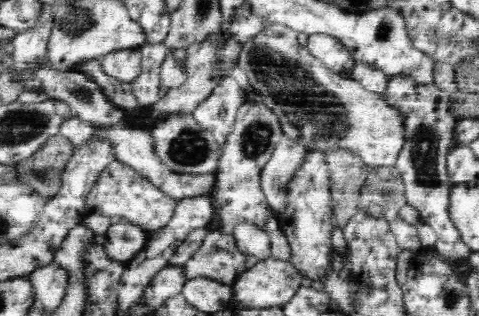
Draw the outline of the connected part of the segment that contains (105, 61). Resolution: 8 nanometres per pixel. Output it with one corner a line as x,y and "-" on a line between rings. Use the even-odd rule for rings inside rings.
139,49
117,51
100,58
103,74
119,80
123,84
131,84
141,73
141,57

